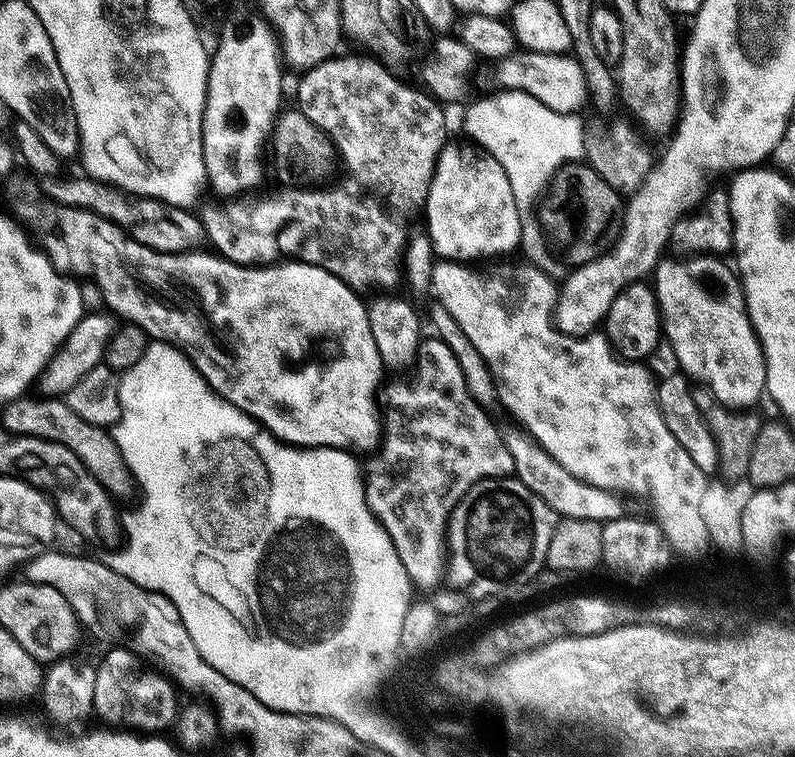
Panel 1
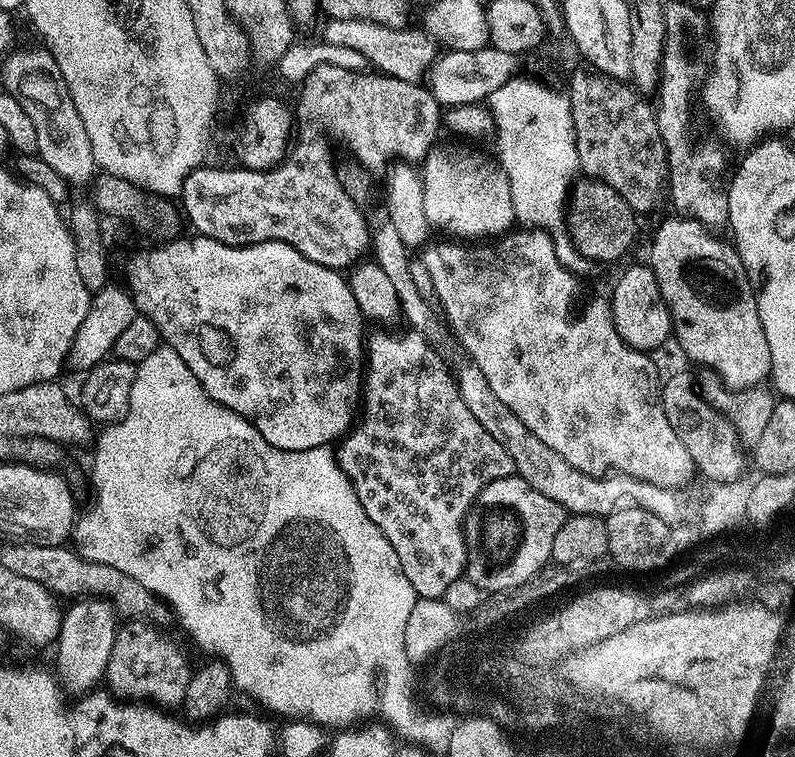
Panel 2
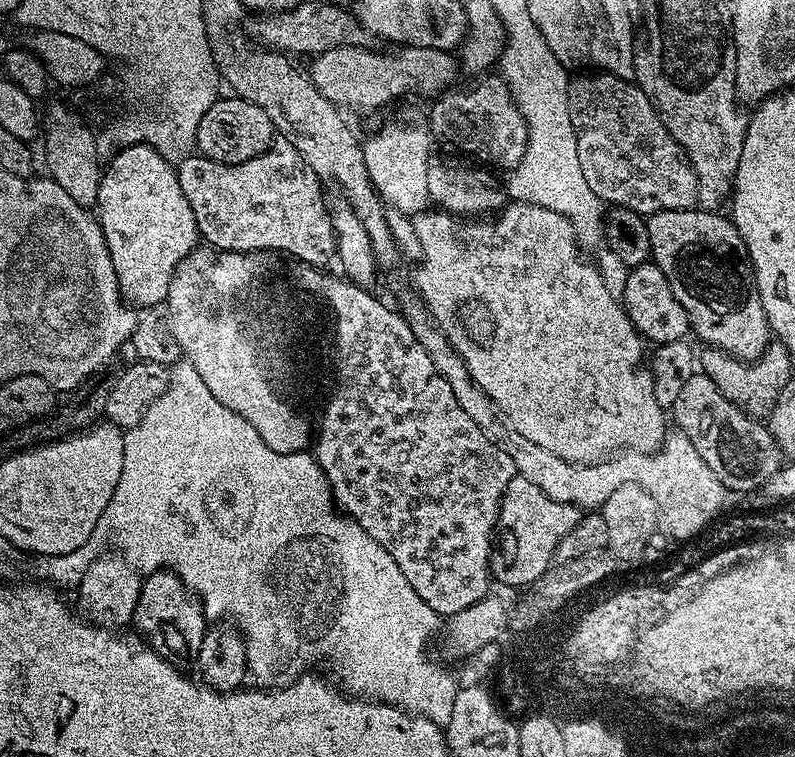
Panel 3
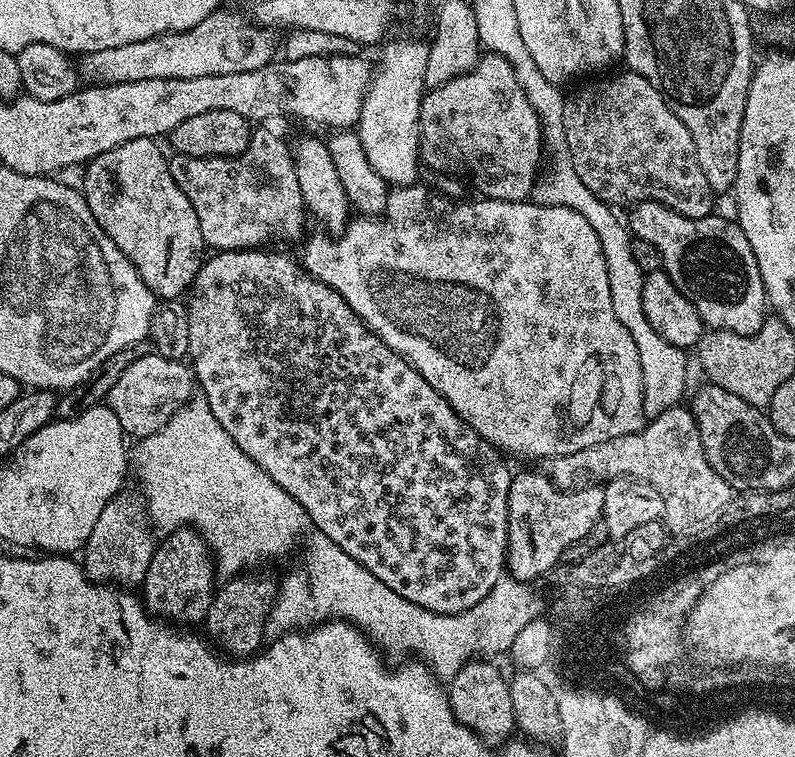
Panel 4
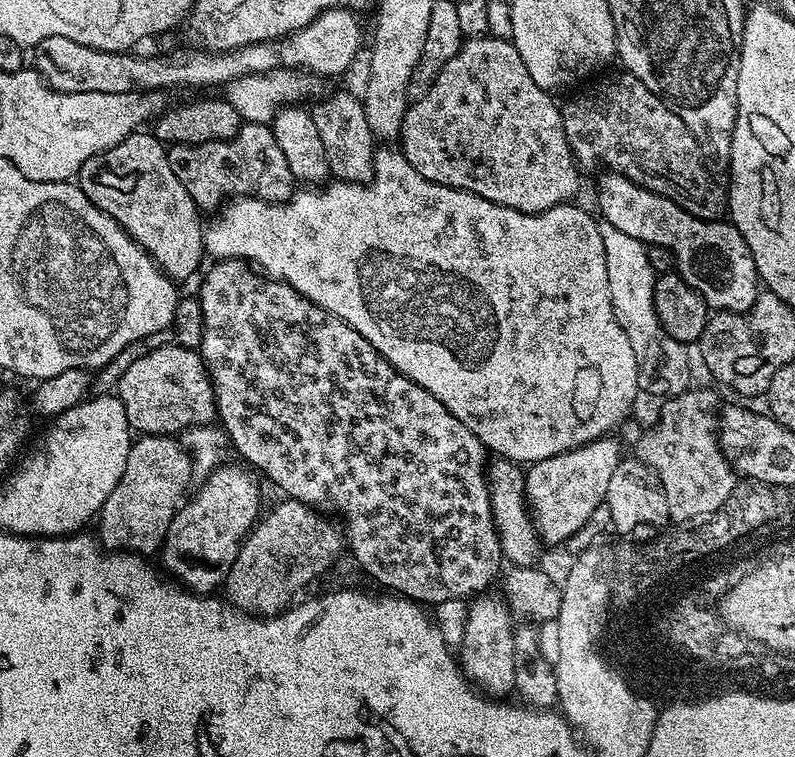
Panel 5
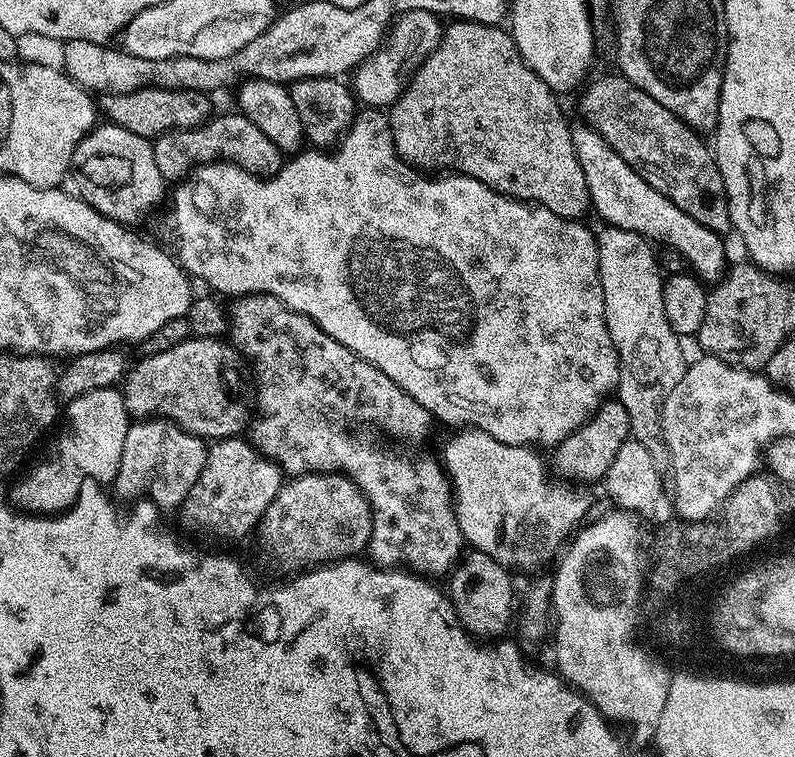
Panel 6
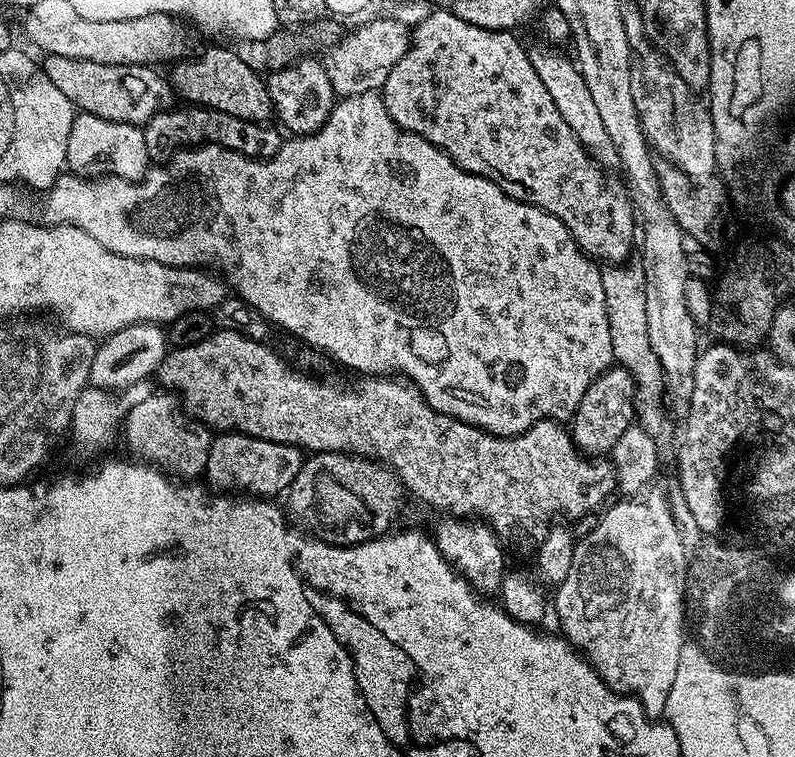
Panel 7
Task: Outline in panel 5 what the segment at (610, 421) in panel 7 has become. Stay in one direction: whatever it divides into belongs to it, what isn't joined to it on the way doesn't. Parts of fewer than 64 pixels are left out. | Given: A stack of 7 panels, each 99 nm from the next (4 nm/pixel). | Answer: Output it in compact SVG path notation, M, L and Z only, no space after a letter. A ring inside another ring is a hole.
M612 434L600 436L589 444L527 465L524 499L531 511L536 532L545 545L563 545L564 541L578 534L578 530L586 526L590 514L594 514L594 510L607 501L610 477L622 459L620 444L614 437Z

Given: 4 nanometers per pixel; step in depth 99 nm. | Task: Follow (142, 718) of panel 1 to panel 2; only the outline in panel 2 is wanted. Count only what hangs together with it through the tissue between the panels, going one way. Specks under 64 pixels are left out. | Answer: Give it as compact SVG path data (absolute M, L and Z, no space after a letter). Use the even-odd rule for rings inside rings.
M132 618L121 623L103 679L108 682L107 691L118 700L151 702L161 710L176 710L184 703L194 668L188 665L187 654L160 627L148 618Z

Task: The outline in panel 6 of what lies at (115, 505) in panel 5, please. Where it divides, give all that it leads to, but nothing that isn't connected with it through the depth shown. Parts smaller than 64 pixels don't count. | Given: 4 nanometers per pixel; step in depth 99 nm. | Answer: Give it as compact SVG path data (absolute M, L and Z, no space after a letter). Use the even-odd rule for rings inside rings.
M170 420L135 421L129 425L122 444L118 474L112 481L113 495L122 502L145 498L162 512L175 511L197 482L206 464L207 453L207 443L201 437L189 434Z

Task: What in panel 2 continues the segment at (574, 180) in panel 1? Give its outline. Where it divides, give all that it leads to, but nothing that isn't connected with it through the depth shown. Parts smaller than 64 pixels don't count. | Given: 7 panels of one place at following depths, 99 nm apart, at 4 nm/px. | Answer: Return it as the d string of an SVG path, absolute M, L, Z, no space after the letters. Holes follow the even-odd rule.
M580 178L573 183L566 205L566 223L572 245L588 260L600 265L622 259L636 244L636 235L640 232L636 220L638 213L628 205L626 198L622 198L618 190L610 190L601 180Z

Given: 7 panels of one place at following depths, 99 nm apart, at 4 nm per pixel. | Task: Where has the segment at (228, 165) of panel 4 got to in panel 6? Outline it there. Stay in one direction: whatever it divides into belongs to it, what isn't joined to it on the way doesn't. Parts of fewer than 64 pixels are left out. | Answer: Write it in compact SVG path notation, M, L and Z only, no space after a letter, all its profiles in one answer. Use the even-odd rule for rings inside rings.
M239 114L213 115L198 128L173 128L171 132L153 139L152 149L154 162L165 182L179 182L193 168L217 162L236 164L250 174L267 178L275 176L282 163L282 153L278 146L274 146L274 142L270 142L270 138L266 138L266 134L262 134L262 130L254 126L254 122Z

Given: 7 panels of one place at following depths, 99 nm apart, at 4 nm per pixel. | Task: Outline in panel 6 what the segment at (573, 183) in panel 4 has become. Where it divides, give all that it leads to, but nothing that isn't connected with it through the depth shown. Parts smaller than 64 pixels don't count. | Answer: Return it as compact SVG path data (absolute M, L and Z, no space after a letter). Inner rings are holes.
M604 226L601 229L596 236L596 249L598 250L598 266L602 278L602 294L604 295L604 317L608 333L620 359L618 399L622 406L626 406L626 414L630 414L631 439L642 442L642 446L646 446L650 458L654 458L654 466L661 474L664 474L671 469L672 459L670 450L664 445L662 406L666 402L670 390L674 390L674 386L678 386L678 382L682 382L682 374L686 367L684 348L680 345L683 343L681 337L677 336L676 331L670 326L670 322L666 322L666 310L662 306L664 280L653 245L637 232L611 226Z

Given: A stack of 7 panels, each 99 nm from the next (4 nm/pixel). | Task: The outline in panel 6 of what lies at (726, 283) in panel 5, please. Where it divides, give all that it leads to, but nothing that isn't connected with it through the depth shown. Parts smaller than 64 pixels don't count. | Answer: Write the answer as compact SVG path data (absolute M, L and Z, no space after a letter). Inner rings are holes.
M573 123L571 130L574 154L578 154L578 166L582 166L582 174L586 178L591 211L596 211L604 219L605 225L637 232L649 242L664 240L660 242L678 250L685 265L701 281L719 282L724 279L730 259L724 253L725 237L721 233L702 226L700 222L694 222L694 218L678 210L678 206L674 206L670 198L658 194L658 190L654 190L633 168L626 166L622 158L618 158L606 138L602 138L602 134L594 131L590 125Z

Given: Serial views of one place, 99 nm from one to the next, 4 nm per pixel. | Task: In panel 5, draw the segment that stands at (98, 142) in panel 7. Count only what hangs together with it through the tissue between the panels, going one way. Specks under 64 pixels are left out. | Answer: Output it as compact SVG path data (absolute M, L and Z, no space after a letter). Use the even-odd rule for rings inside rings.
M137 130L105 152L90 157L80 167L78 187L94 207L120 224L169 280L181 282L197 275L196 267L206 256L201 213L190 194L186 194L186 186L170 170L165 145L151 131Z

